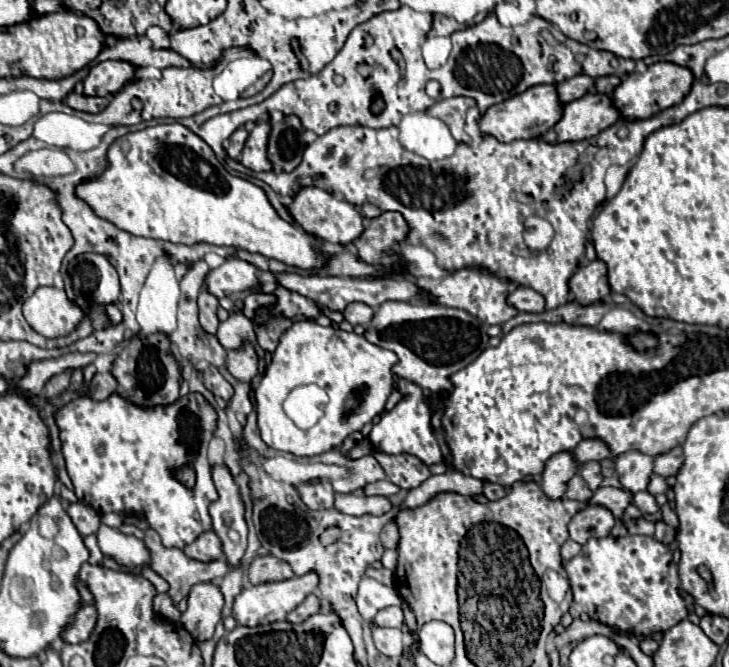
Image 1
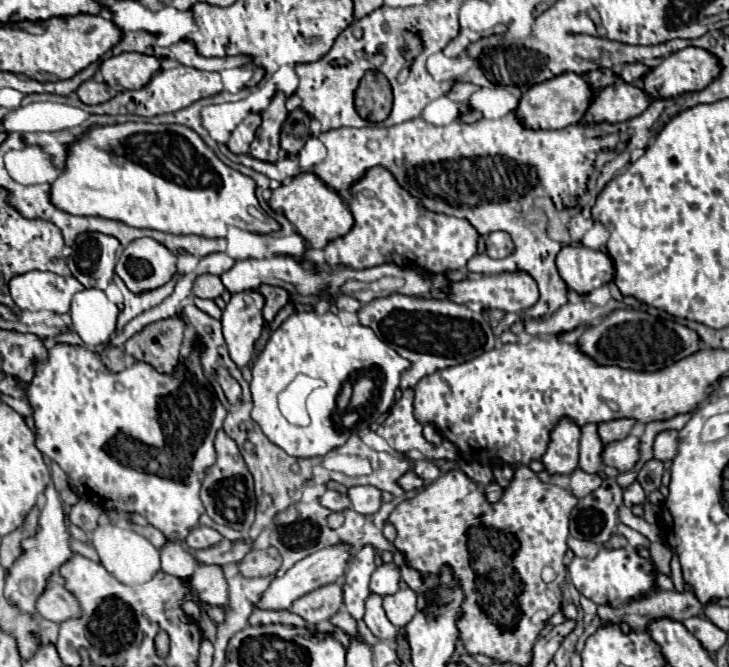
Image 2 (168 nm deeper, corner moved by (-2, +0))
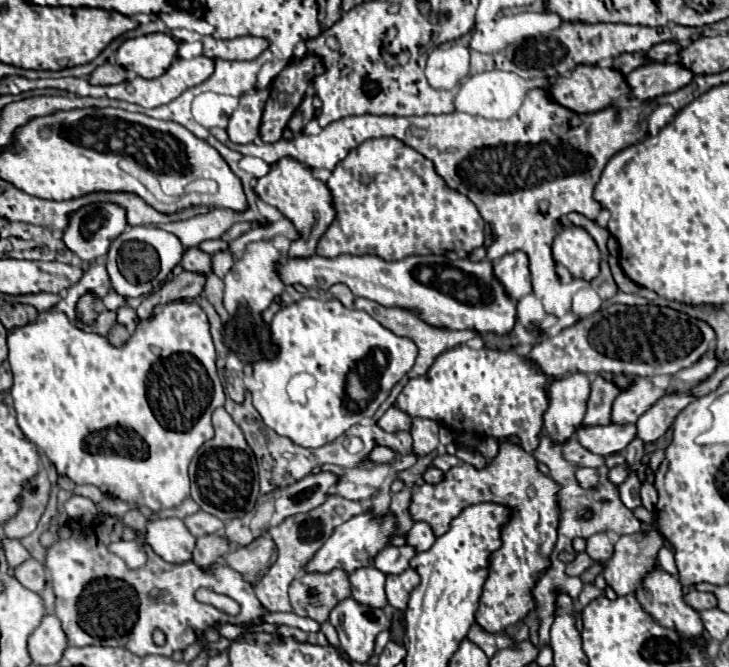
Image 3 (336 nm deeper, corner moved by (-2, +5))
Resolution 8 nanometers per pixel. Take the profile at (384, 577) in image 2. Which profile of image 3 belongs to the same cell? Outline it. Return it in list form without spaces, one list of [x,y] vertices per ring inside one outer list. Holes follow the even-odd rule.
[[[402,545],[402,547],[386,547],[384,551],[380,551],[380,555],[376,555],[374,565],[382,571],[382,573],[402,573],[404,569],[408,569],[410,559],[416,555],[416,549],[410,545]]]

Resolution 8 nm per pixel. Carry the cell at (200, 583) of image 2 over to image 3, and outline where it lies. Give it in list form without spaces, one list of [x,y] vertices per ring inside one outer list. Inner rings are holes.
[[[224,535],[198,537],[194,547],[194,563],[206,569],[210,563],[214,563],[218,557],[224,557],[228,551],[230,551],[230,543],[228,539],[224,539]]]

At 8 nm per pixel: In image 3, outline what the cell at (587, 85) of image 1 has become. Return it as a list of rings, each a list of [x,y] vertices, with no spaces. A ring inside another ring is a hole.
[[[628,53],[628,55],[620,55],[614,59],[614,69],[620,69],[624,75],[632,73],[636,67],[646,65],[648,57],[646,53]]]

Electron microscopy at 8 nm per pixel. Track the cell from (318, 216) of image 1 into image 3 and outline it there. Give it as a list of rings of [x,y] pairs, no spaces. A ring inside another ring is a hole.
[[[284,157],[280,161],[276,161],[264,177],[256,179],[254,191],[262,201],[278,207],[282,211],[282,215],[288,217],[300,231],[300,239],[290,245],[288,257],[312,257],[320,235],[326,231],[326,227],[336,217],[336,211],[332,207],[332,197],[330,197],[326,183],[314,179],[306,165],[298,163],[296,159]]]

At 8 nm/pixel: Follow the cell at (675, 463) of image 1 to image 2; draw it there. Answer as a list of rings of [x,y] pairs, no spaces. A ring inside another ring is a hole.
[[[670,430],[670,432],[662,432],[656,436],[656,442],[654,442],[656,460],[660,460],[660,462],[674,460],[676,452],[678,452],[678,432]]]

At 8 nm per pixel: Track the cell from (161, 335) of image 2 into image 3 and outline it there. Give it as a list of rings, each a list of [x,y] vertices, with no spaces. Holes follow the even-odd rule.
[[[182,271],[180,275],[176,275],[174,279],[164,283],[158,291],[150,293],[142,301],[142,305],[136,309],[136,313],[140,319],[144,319],[144,317],[152,315],[152,309],[158,303],[168,303],[174,299],[196,299],[202,293],[204,283],[206,283],[206,275],[194,273],[194,271]]]

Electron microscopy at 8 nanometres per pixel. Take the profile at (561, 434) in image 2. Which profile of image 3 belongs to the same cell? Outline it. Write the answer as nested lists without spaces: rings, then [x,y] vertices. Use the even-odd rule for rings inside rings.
[[[568,375],[548,385],[548,411],[544,413],[544,425],[556,443],[564,443],[580,427],[588,395],[588,375]]]

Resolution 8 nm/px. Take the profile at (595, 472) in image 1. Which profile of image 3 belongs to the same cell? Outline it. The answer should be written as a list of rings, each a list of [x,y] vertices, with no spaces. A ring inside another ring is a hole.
[[[598,375],[592,381],[588,411],[586,411],[586,417],[584,417],[582,423],[584,425],[608,425],[612,403],[614,403],[618,393],[620,393],[620,389],[616,387],[616,383],[612,383],[608,379],[604,379],[602,375]]]

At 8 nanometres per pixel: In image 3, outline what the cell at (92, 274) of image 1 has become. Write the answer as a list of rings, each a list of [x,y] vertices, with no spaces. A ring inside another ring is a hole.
[[[92,203],[88,207],[80,207],[80,211],[74,211],[68,219],[68,227],[64,229],[64,243],[70,251],[74,251],[82,261],[92,263],[98,257],[104,257],[110,243],[126,229],[126,215],[124,207],[116,203]]]

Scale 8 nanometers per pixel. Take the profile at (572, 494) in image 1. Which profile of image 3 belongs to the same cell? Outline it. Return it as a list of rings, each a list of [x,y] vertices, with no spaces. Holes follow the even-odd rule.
[[[580,467],[576,471],[576,479],[584,489],[594,489],[598,487],[598,471],[596,469],[588,469],[588,467]]]

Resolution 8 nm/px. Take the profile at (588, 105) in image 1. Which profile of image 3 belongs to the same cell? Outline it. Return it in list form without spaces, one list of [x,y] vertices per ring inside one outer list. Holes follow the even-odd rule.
[[[646,63],[626,75],[632,97],[638,97],[642,101],[678,91],[680,87],[686,87],[692,79],[694,73],[688,71],[682,63]]]

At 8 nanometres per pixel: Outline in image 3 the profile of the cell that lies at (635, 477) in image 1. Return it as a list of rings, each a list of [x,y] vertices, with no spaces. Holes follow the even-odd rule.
[[[608,423],[604,427],[584,427],[580,425],[576,429],[576,439],[582,447],[588,451],[608,457],[612,453],[620,453],[626,449],[626,445],[636,437],[636,427],[632,423],[618,425],[618,423]]]

